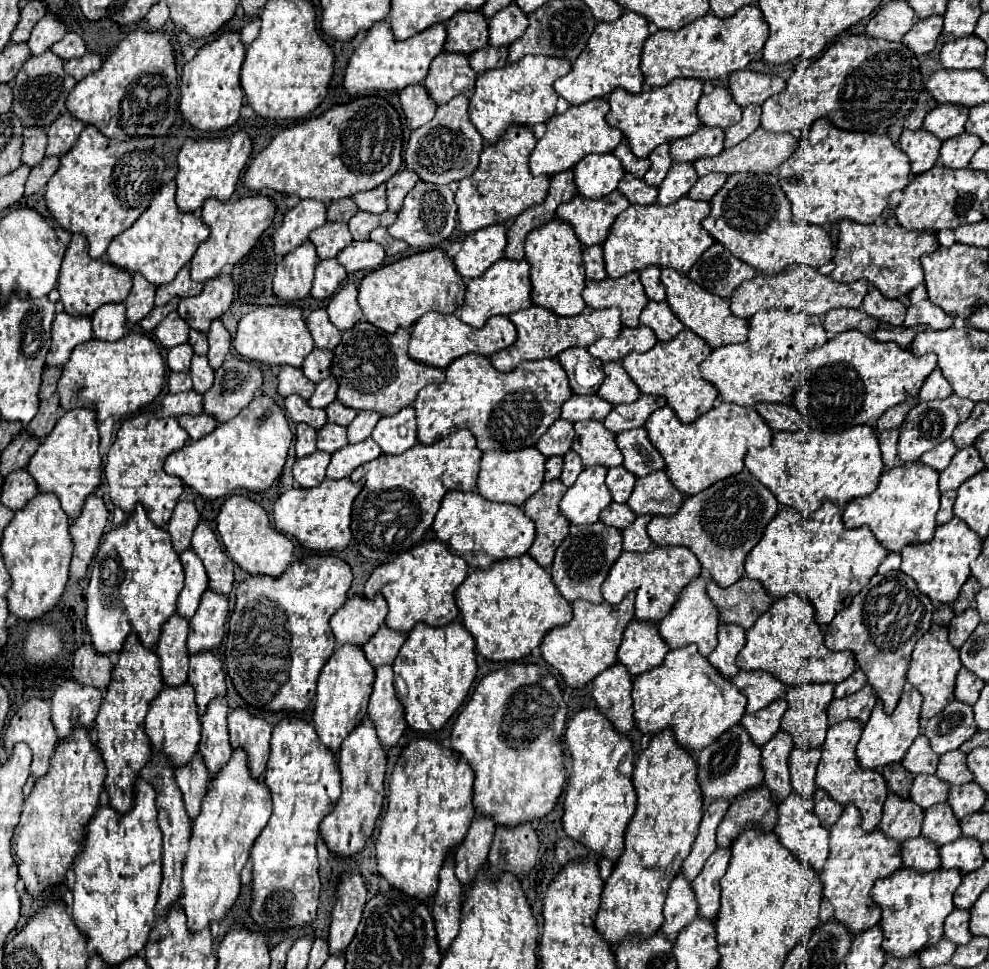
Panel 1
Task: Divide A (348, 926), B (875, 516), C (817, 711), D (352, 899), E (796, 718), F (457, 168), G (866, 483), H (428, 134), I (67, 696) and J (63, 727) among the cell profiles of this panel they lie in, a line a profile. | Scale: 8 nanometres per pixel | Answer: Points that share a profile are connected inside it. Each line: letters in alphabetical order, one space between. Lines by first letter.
A D
B
C E
F H
G
I J

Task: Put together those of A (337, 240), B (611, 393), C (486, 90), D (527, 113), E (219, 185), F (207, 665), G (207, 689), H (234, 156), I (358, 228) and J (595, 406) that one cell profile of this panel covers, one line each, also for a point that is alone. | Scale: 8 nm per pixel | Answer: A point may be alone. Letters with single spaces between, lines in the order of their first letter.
A
B
C D
E H
F G
I
J

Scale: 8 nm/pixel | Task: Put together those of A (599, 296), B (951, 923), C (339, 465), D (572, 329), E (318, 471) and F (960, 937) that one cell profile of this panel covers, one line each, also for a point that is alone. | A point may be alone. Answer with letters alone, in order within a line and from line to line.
A
B F
C
D
E

